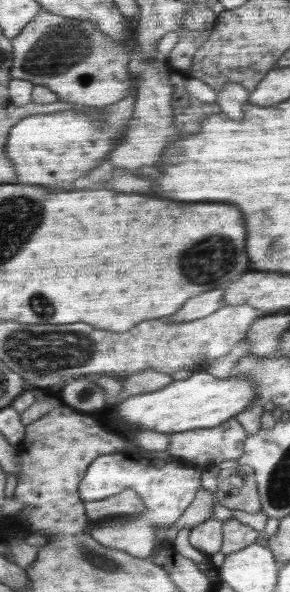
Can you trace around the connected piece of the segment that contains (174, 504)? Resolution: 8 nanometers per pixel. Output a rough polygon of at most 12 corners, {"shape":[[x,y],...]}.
{"shape":[[137,452],[96,457],[82,500],[134,488],[146,507],[90,530],[106,547],[148,558],[194,500],[202,470],[156,467]]}

